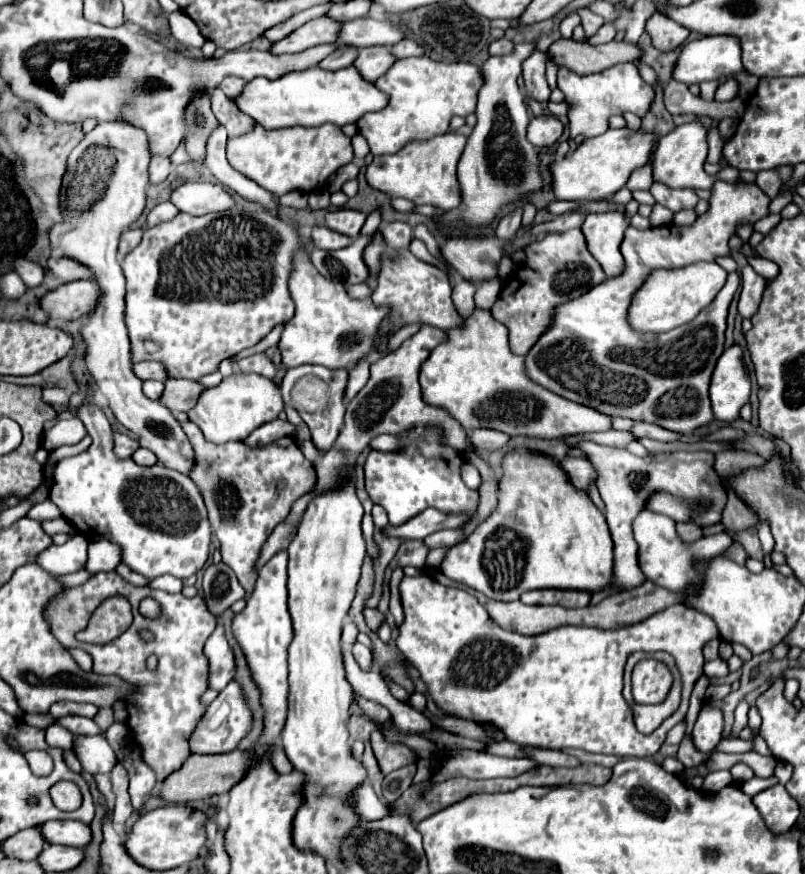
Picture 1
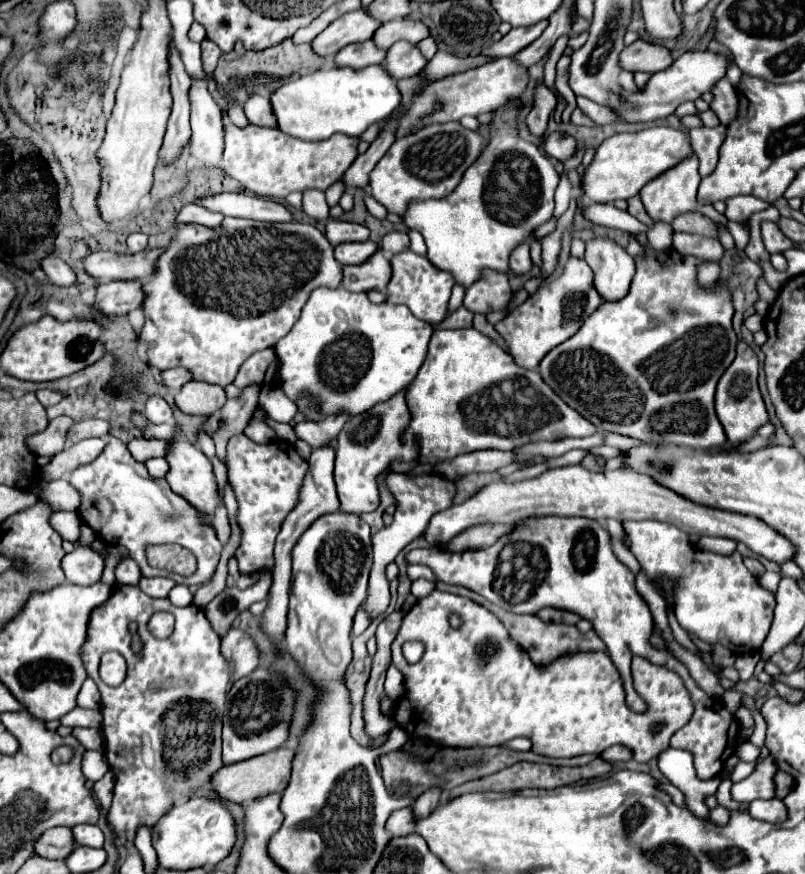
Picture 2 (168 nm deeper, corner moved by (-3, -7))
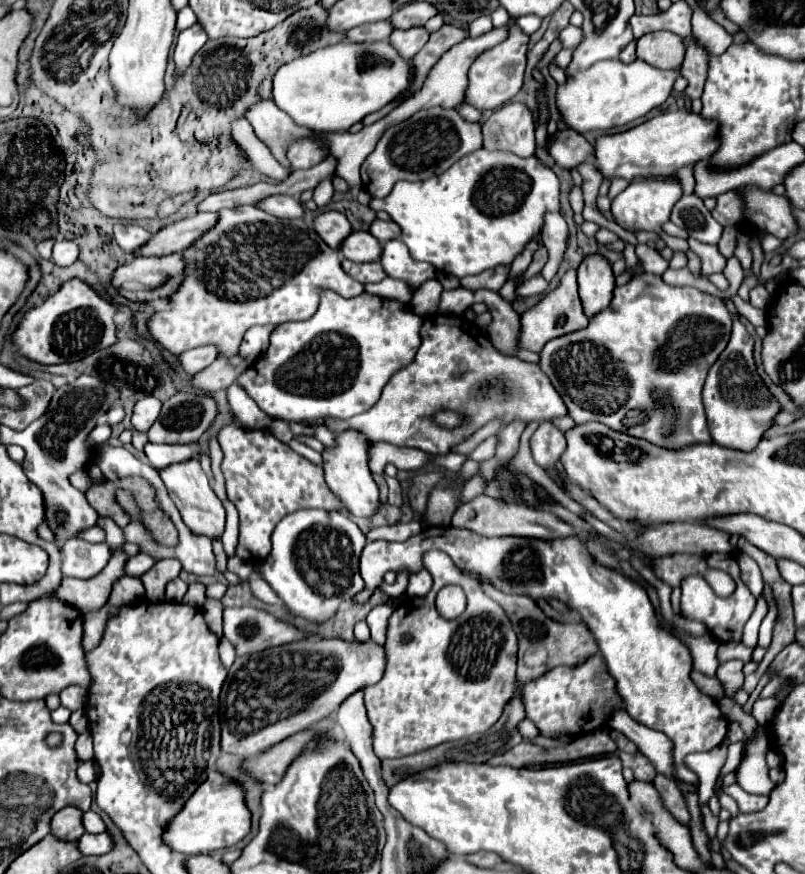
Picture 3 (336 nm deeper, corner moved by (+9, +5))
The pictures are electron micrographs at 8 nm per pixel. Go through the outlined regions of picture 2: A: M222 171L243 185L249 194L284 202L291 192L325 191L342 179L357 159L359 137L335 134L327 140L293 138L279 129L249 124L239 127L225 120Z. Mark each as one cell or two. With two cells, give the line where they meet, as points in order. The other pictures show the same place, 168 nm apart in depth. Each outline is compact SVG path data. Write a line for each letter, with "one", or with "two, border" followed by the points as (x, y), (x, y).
A: one

